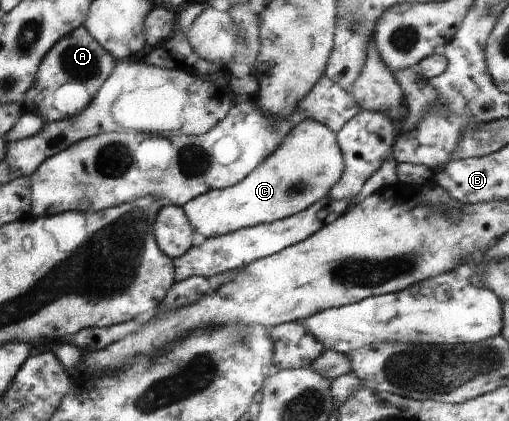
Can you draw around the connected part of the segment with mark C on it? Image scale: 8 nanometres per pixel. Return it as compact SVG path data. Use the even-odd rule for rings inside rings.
M312 118L297 119L290 134L282 140L281 146L270 157L266 157L244 181L224 190L209 190L182 206L194 232L202 234L206 239L234 233L236 230L293 216L314 205L314 202L328 197L330 190L333 190L345 173L345 155L342 154L340 143L336 142L336 135L329 127Z

